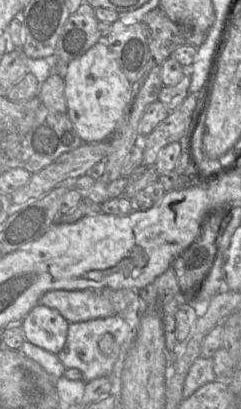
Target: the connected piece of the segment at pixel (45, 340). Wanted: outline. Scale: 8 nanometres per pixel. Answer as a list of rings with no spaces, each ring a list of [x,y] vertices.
[[[38,303],[21,321],[26,341],[50,353],[59,353],[65,345],[69,322],[56,310]]]

